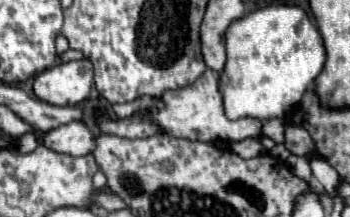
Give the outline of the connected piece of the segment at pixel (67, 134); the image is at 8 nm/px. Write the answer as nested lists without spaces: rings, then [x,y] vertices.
[[[71,121],[71,125],[61,125],[59,129],[47,131],[43,145],[59,153],[83,157],[93,153],[97,143],[93,131],[83,121]]]

